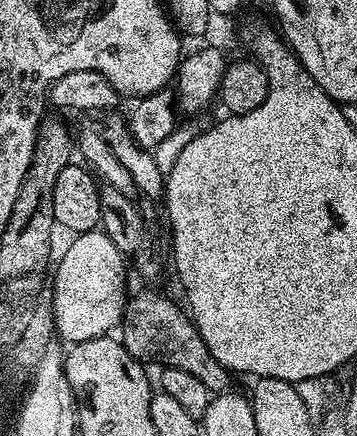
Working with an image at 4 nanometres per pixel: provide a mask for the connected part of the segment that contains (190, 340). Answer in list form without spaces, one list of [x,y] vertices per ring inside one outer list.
[[[157,292],[134,294],[126,301],[123,319],[119,326],[121,341],[127,352],[137,361],[155,360],[162,365],[181,368],[203,380],[212,395],[228,393],[231,389],[232,373],[210,356],[210,349],[199,335],[192,317],[169,298]]]

